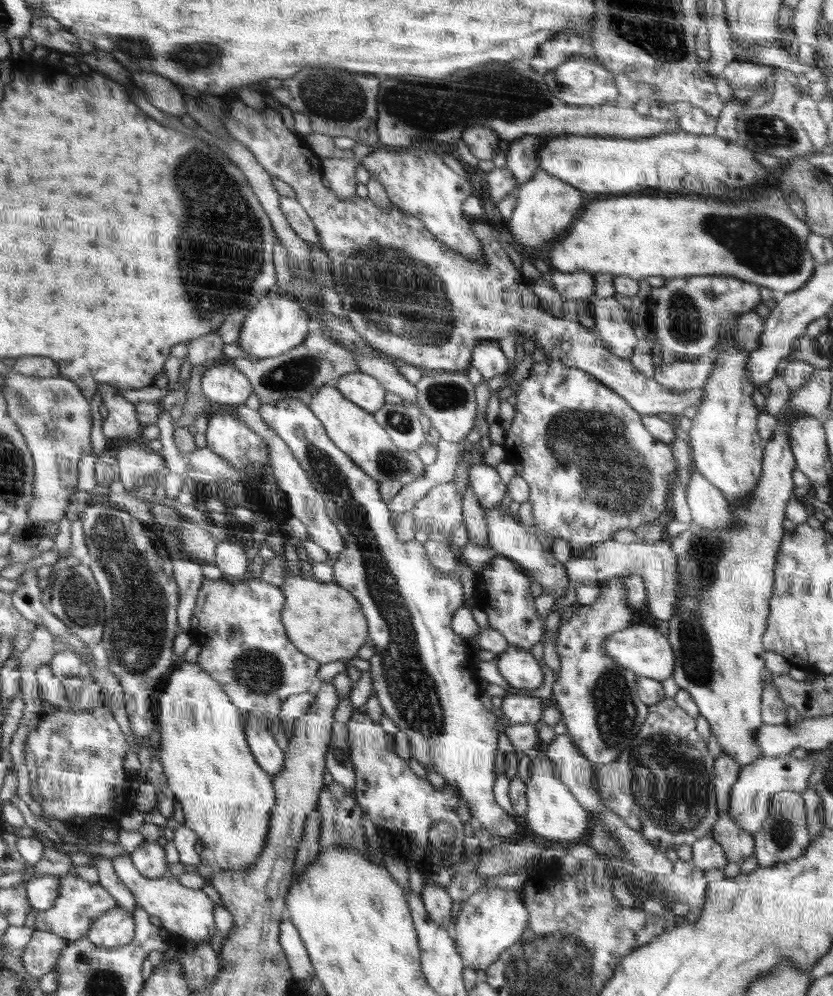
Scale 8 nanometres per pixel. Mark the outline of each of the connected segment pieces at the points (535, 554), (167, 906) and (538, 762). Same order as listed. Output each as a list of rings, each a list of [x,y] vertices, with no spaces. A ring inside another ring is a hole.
[[[502,503],[492,507],[485,516],[488,523],[488,541],[490,547],[496,550],[496,556],[506,557],[518,564],[531,580],[536,580],[543,586],[544,595],[552,595],[555,600],[564,595],[569,583],[565,566],[544,552],[537,536],[531,533],[519,518],[506,514],[502,510]]]
[[[128,854],[110,858],[118,878],[134,895],[137,906],[142,907],[153,919],[158,919],[160,926],[171,934],[181,936],[185,944],[210,943],[214,936],[214,903],[202,889],[187,888],[177,881],[177,877],[166,875],[157,879],[142,876]]]
[[[532,754],[531,774],[526,787],[527,809],[524,814],[527,828],[540,837],[556,841],[579,844],[588,832],[590,813],[578,802],[569,788],[560,782],[552,772],[551,760],[544,755]]]

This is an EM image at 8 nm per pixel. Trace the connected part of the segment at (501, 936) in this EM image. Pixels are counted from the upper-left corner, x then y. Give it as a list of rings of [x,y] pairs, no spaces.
[[[483,886],[470,898],[461,901],[461,910],[456,917],[456,923],[450,928],[450,934],[464,966],[474,968],[479,973],[488,970],[501,952],[521,939],[528,924],[528,917],[523,896],[515,890]]]

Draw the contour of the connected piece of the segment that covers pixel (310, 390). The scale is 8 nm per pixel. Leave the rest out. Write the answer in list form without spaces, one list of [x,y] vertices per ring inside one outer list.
[[[309,320],[308,336],[302,344],[291,351],[272,358],[260,359],[260,361],[250,361],[239,357],[230,360],[230,362],[247,376],[259,401],[266,405],[282,402],[286,398],[300,399],[308,405],[318,387],[335,383],[341,376],[359,370],[354,355],[351,355],[351,352],[342,345],[334,342],[332,338],[325,336],[316,320]]]

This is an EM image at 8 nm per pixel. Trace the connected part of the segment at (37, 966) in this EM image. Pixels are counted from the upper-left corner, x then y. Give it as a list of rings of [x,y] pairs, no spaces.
[[[34,931],[23,952],[24,969],[30,978],[40,980],[52,972],[69,941],[48,931]]]

